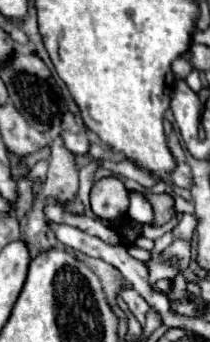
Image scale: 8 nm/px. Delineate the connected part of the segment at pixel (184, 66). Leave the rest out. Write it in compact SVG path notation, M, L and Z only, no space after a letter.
M179 57L175 63L173 63L173 71L175 71L175 77L177 79L185 79L189 73L191 73L193 65L185 59L185 57Z

